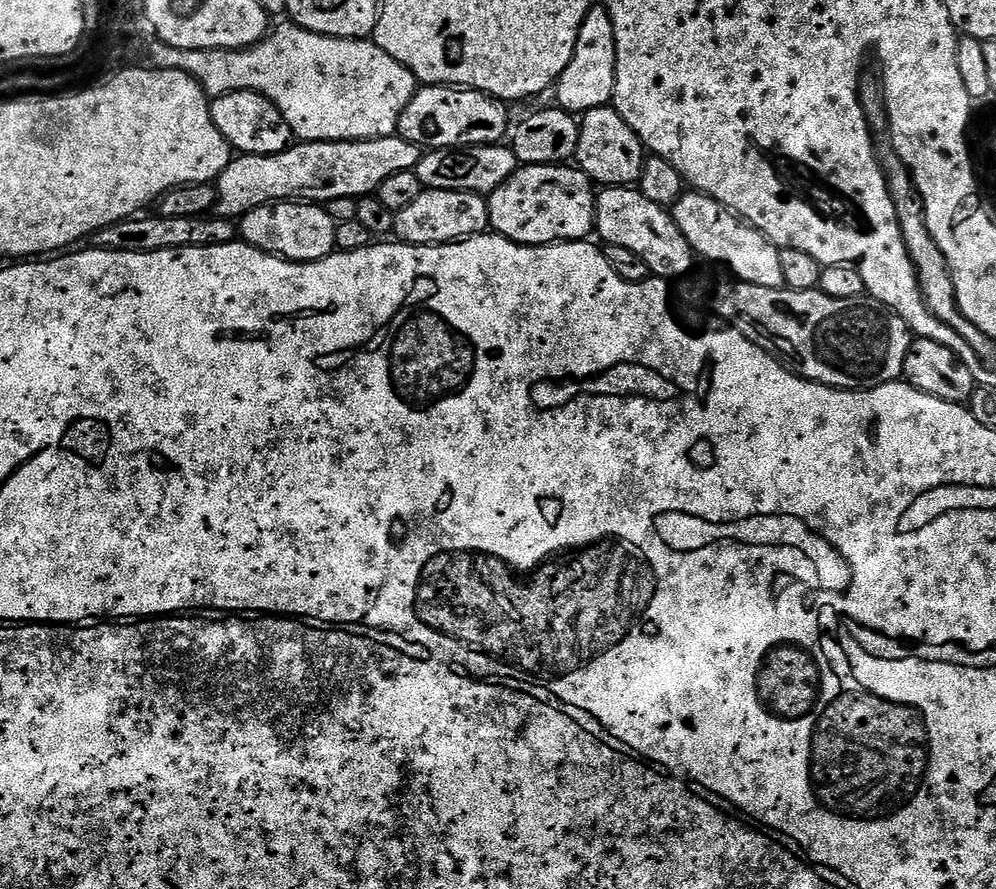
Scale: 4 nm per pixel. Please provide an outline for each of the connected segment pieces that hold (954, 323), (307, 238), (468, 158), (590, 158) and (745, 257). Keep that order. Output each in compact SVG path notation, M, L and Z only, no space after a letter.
M863 77L860 82L860 105L863 108L867 126L873 137L878 138L877 160L880 168L887 178L887 190L894 202L896 217L902 230L903 240L906 242L907 253L910 254L912 265L915 266L916 280L919 282L920 292L923 295L927 308L939 321L946 326L950 326L959 337L966 342L973 342L974 329L972 323L965 315L961 314L957 304L956 287L954 286L952 272L946 262L945 255L942 254L941 247L933 240L927 225L927 211L924 207L924 199L913 182L912 174L905 165L895 145L885 137L891 129L891 116L888 115L887 104L884 98L884 88L881 81L876 77Z
M273 202L250 210L238 220L238 236L251 248L260 248L285 260L309 264L311 260L325 260L336 246L336 225L327 207L316 202Z
M498 143L479 144L473 148L437 148L425 151L414 171L425 189L476 192L487 197L498 186L502 186L502 182L510 179L517 167L518 161L511 147Z
M611 106L595 108L579 117L580 133L578 134L578 150L574 160L581 172L596 186L610 188L626 188L640 183L640 175L644 169L646 149L634 130Z
M688 190L678 198L678 202L672 205L670 211L672 220L678 230L682 230L697 257L705 256L716 264L725 264L735 279L745 280L747 284L767 288L785 287L780 249L757 228L744 223L736 213L722 207L714 198L705 196L702 192Z

